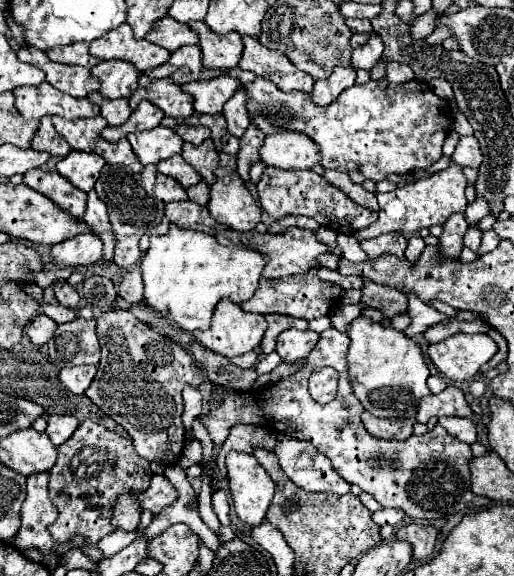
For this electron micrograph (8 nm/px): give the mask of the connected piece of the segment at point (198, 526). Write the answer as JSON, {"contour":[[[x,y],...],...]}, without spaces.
{"contour":[[[172,465],[172,467],[166,467],[164,469],[164,477],[170,479],[170,483],[174,485],[176,493],[178,493],[178,499],[172,503],[172,507],[164,507],[154,519],[152,523],[146,527],[144,531],[144,537],[148,539],[154,539],[156,535],[160,535],[162,531],[166,531],[170,525],[174,523],[186,523],[202,541],[208,549],[212,549],[212,553],[216,555],[218,547],[220,547],[220,539],[216,537],[214,531],[210,531],[206,527],[206,523],[200,519],[200,513],[198,513],[198,501],[196,501],[196,493],[192,489],[192,485],[188,483],[186,479],[186,473],[178,467],[178,465]]]}

